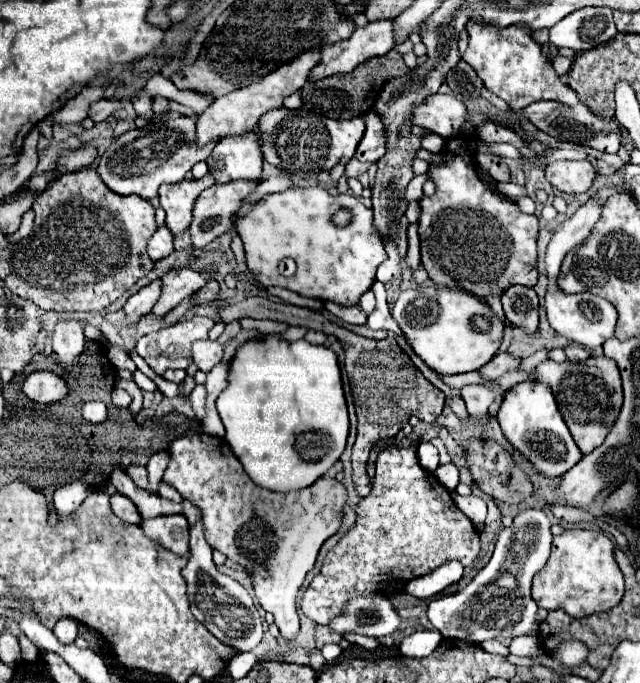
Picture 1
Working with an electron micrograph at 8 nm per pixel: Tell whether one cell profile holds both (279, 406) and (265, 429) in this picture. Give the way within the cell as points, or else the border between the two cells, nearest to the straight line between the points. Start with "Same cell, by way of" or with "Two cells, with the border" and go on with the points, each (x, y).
Same cell, by way of (270, 417)

